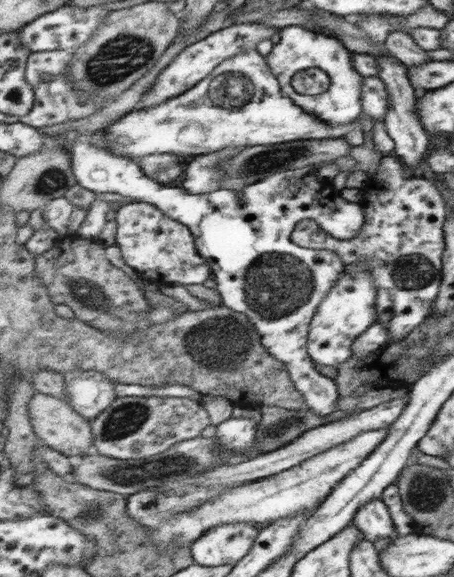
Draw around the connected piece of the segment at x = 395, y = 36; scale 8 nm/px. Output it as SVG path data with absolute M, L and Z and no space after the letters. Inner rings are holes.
M402 30L392 31L385 40L386 49L406 68L420 67L431 62L427 50L422 49L412 35Z

